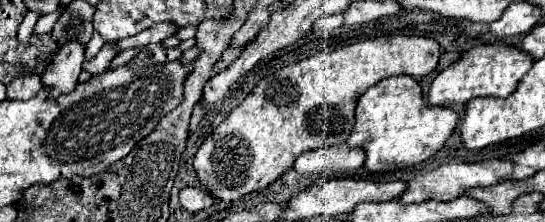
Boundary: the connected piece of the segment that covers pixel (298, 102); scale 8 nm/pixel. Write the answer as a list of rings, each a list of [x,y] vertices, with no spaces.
[[[383,36],[375,40],[357,42],[351,46],[337,48],[333,52],[319,52],[309,56],[297,64],[281,68],[275,74],[265,76],[253,92],[213,130],[211,136],[203,140],[195,154],[195,170],[205,190],[209,190],[215,198],[223,202],[233,202],[243,198],[245,194],[267,188],[275,182],[283,172],[293,168],[293,162],[307,150],[335,146],[345,142],[353,122],[355,122],[355,104],[359,96],[389,76],[415,76],[423,78],[437,68],[439,62],[439,44],[425,36]]]

